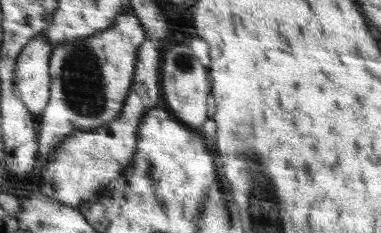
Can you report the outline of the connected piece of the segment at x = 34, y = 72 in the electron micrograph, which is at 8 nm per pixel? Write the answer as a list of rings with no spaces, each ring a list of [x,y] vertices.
[[[37,36],[25,48],[17,67],[17,90],[38,117],[44,115],[52,100],[52,60],[55,52],[47,36]]]

